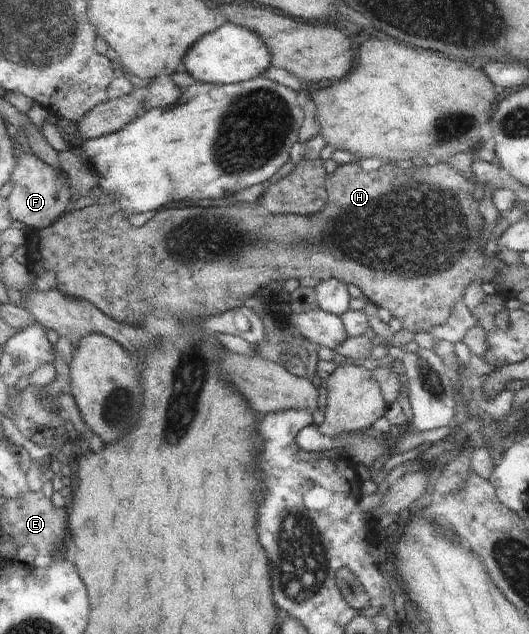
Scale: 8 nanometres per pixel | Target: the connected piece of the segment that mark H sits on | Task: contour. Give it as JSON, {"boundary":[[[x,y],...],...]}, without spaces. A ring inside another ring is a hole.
{"boundary":[[[440,161],[435,166],[422,165],[420,167],[413,166],[409,169],[402,169],[391,162],[386,162],[378,170],[366,172],[359,162],[347,163],[344,165],[338,165],[338,168],[333,172],[333,175],[329,174],[325,177],[325,188],[328,194],[328,205],[321,211],[305,216],[289,215],[289,214],[271,214],[267,213],[267,216],[255,216],[253,212],[253,204],[251,206],[243,206],[243,204],[237,204],[237,206],[223,206],[223,208],[172,208],[166,207],[155,212],[155,215],[151,220],[145,222],[143,226],[135,227],[127,222],[128,218],[123,216],[124,212],[119,208],[119,202],[117,198],[108,197],[105,204],[90,202],[89,206],[81,209],[75,209],[72,212],[67,212],[66,216],[59,218],[53,225],[46,226],[42,229],[35,229],[28,232],[27,244],[28,248],[28,267],[37,276],[37,280],[41,279],[41,276],[46,271],[51,271],[55,274],[61,294],[66,296],[74,296],[75,298],[82,298],[87,302],[91,302],[93,306],[96,306],[103,312],[103,314],[109,315],[113,320],[117,322],[128,324],[134,327],[141,326],[141,321],[145,321],[145,316],[152,315],[156,318],[164,318],[171,316],[192,316],[195,318],[214,317],[215,314],[219,314],[223,308],[229,308],[227,304],[199,304],[201,300],[195,300],[195,298],[187,298],[187,296],[157,296],[153,292],[157,292],[157,284],[159,284],[159,278],[163,282],[167,282],[165,278],[169,278],[169,282],[175,282],[175,278],[171,276],[157,276],[157,270],[161,272],[175,272],[175,266],[189,266],[193,262],[215,262],[219,258],[223,258],[223,268],[239,268],[239,266],[259,266],[259,272],[267,272],[271,278],[295,278],[301,280],[301,278],[313,278],[315,280],[325,280],[335,277],[337,280],[344,282],[345,284],[352,284],[357,286],[361,290],[370,302],[376,304],[378,308],[387,308],[392,316],[399,318],[402,328],[410,330],[415,333],[418,332],[430,332],[431,328],[435,326],[443,326],[447,322],[455,302],[464,296],[467,286],[473,282],[473,280],[483,280],[487,285],[491,283],[491,280],[499,274],[499,270],[505,265],[495,258],[494,262],[485,260],[485,254],[482,250],[479,250],[479,236],[482,227],[485,226],[485,222],[479,213],[479,201],[475,199],[474,184],[471,180],[462,177],[455,168],[452,168],[447,162]],[[129,284],[133,284],[133,294],[129,298],[127,294],[127,288]],[[135,288],[139,288],[139,294],[147,296],[147,298],[133,298],[135,296]]]}

